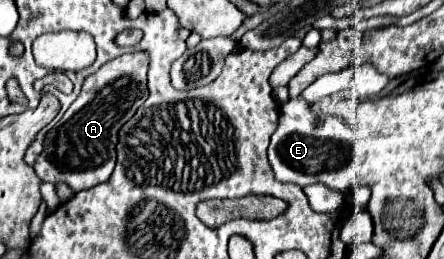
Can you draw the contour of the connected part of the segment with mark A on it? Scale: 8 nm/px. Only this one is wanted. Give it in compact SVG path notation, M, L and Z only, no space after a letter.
M133 52L109 60L95 74L85 78L81 94L51 132L55 148L45 148L33 164L43 182L65 182L73 192L81 192L105 182L111 176L115 166L117 132L149 96L147 66L149 56L145 52Z

